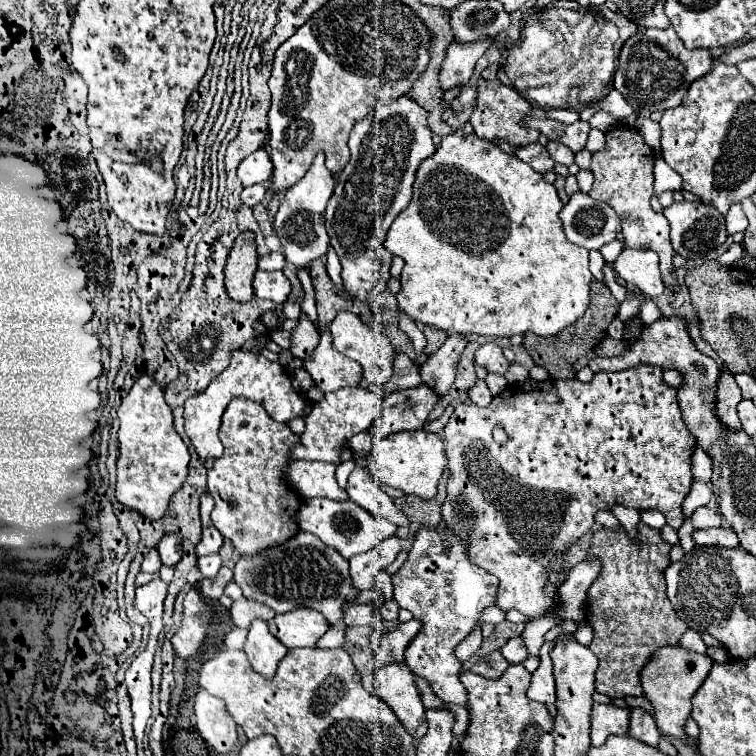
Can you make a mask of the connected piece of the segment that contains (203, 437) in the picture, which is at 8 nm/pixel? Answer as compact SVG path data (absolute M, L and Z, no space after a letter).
M239 349L239 351L231 353L229 367L223 373L219 373L219 377L215 377L205 391L197 393L195 397L189 397L183 405L185 407L183 409L185 433L189 435L191 443L195 445L195 451L197 451L201 461L221 457L223 445L217 437L217 431L219 431L219 425L221 425L221 415L223 415L227 403L237 395L245 395L253 401L259 401L265 407L265 411L269 413L269 417L279 421L279 423L287 423L295 417L303 417L305 407L307 407L307 399L303 397L303 393L299 395L293 389L291 377L283 369L281 363L269 361L261 351L253 353L253 351L241 351Z

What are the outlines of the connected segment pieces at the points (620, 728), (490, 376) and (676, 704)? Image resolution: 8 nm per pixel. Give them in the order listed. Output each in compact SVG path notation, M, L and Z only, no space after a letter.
M593 703L591 713L591 745L599 747L607 739L607 735L627 735L629 731L629 715L631 709Z
M487 373L485 383L487 383L487 387L491 389L491 393L493 393L493 395L499 395L499 393L507 387L505 377L503 377L503 375L497 375L497 373Z
M665 645L657 653L651 655L651 659L641 669L641 687L643 697L649 697L649 703L653 705L655 721L661 733L673 735L677 739L683 739L683 727L691 713L691 697L701 687L703 679L709 675L713 665L713 659L707 655L699 655L695 651L689 651L681 645Z

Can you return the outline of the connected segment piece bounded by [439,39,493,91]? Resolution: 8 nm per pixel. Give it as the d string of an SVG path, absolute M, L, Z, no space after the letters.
M479 39L473 43L451 43L439 71L439 85L443 91L465 85L473 75L473 67L479 57L493 45L493 39Z

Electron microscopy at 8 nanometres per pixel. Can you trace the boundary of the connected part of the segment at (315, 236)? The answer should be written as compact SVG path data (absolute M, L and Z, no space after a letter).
M317 153L307 173L281 197L281 205L275 215L273 227L283 245L285 261L293 263L297 269L309 269L311 261L325 255L329 249L329 237L325 231L323 213L329 197L333 195L333 187L335 187L335 181L331 171L325 167L325 155Z

